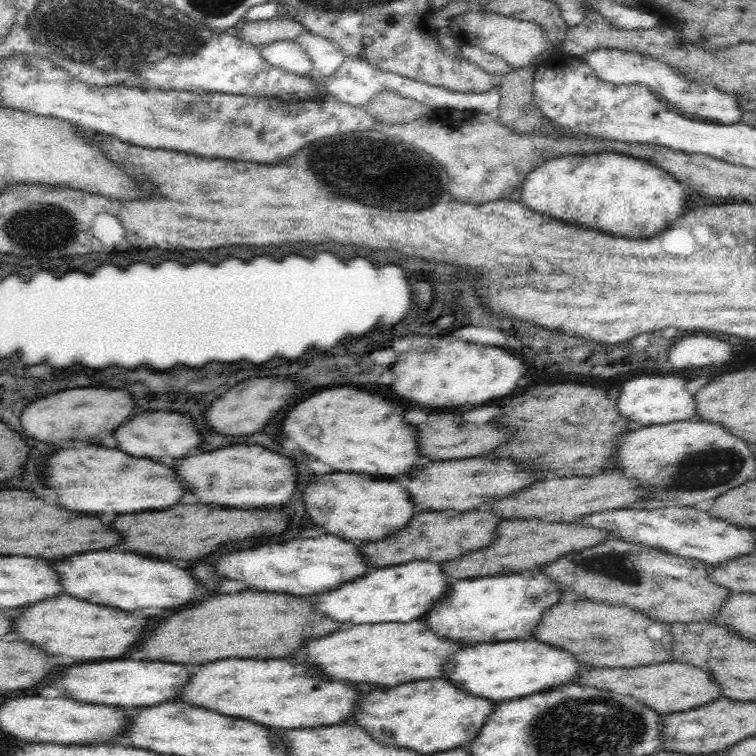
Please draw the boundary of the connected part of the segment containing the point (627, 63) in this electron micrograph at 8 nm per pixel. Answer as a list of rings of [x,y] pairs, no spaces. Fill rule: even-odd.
[[[596,49],[580,59],[590,65],[601,80],[612,82],[616,85],[628,83],[646,85],[663,101],[678,106],[680,112],[685,114],[693,114],[704,121],[709,120],[712,123],[724,123],[727,125],[740,121],[742,112],[736,99],[725,97],[720,90],[707,82],[688,82],[684,77],[678,77],[668,65],[650,59],[650,57],[638,55],[636,52]]]

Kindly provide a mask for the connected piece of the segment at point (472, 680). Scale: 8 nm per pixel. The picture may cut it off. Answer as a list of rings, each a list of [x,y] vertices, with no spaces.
[[[527,638],[460,648],[456,658],[452,658],[452,666],[448,662],[448,670],[444,678],[448,678],[458,690],[464,690],[466,694],[484,700],[502,702],[571,682],[572,676],[578,670],[580,666],[576,660],[572,660],[562,650],[556,650],[546,644],[540,644],[537,640]]]

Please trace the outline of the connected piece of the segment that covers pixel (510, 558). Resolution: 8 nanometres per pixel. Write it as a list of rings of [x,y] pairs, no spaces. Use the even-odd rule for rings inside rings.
[[[536,519],[500,520],[500,524],[496,526],[496,538],[488,546],[474,552],[466,552],[456,560],[442,562],[440,572],[452,582],[464,580],[464,578],[492,576],[492,574],[525,574],[540,565],[560,558],[564,552],[584,548],[584,546],[594,546],[604,536],[608,536],[608,532],[594,530],[594,528],[576,528],[571,523],[550,523]]]

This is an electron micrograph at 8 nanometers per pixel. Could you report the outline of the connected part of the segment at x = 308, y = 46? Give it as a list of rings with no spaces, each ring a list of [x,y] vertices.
[[[305,30],[295,38],[295,41],[306,52],[318,77],[326,79],[333,76],[346,60],[340,47],[323,36]]]

